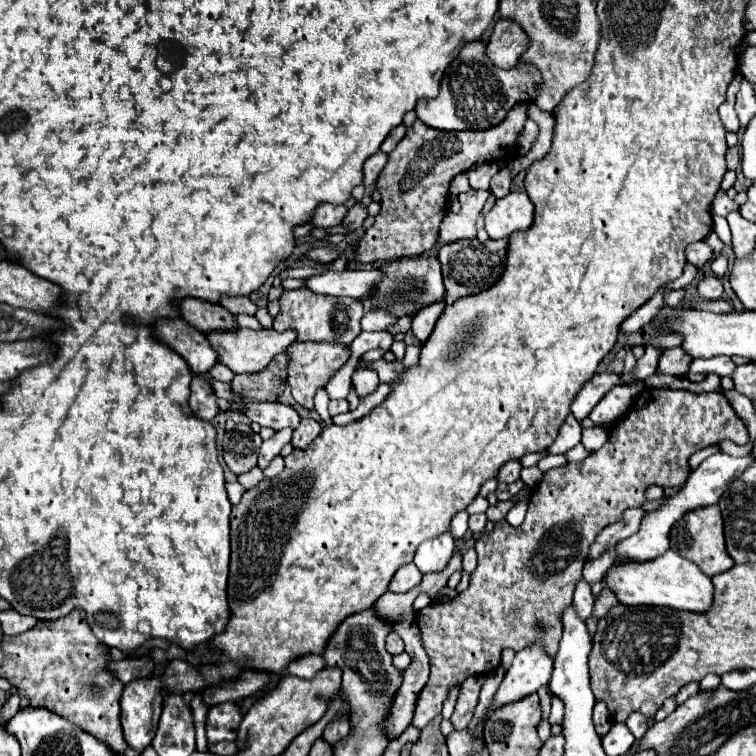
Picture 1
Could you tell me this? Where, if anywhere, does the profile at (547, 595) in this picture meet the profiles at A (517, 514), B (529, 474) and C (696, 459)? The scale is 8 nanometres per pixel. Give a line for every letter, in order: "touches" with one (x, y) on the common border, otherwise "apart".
A: touches (524, 516)
B: touches (540, 480)
C: touches (697, 451)

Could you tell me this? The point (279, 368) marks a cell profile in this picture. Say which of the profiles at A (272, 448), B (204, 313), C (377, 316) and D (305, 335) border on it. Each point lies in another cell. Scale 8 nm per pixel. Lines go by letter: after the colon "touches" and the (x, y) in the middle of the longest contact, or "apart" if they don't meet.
A: apart
B: apart
C: apart
D: apart

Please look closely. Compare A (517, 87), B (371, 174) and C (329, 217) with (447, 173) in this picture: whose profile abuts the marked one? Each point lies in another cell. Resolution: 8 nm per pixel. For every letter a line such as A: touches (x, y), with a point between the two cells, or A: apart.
A: touches (472, 129)
B: touches (382, 169)
C: apart

